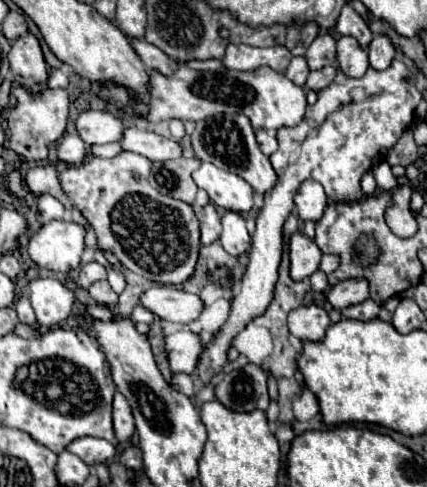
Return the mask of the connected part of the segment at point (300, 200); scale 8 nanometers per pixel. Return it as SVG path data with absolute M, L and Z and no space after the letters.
M304 181L294 197L298 217L304 221L318 221L326 209L326 193L318 181Z

